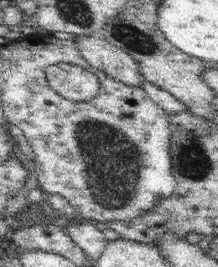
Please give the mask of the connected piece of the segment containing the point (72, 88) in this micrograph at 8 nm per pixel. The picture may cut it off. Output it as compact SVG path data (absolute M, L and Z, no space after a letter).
M61 63L46 68L46 83L53 94L73 103L92 102L99 79L81 66Z

